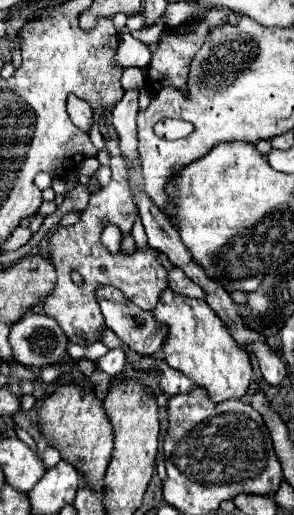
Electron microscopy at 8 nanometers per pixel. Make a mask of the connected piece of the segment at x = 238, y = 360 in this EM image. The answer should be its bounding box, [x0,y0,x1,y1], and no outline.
[152,288,252,404]

